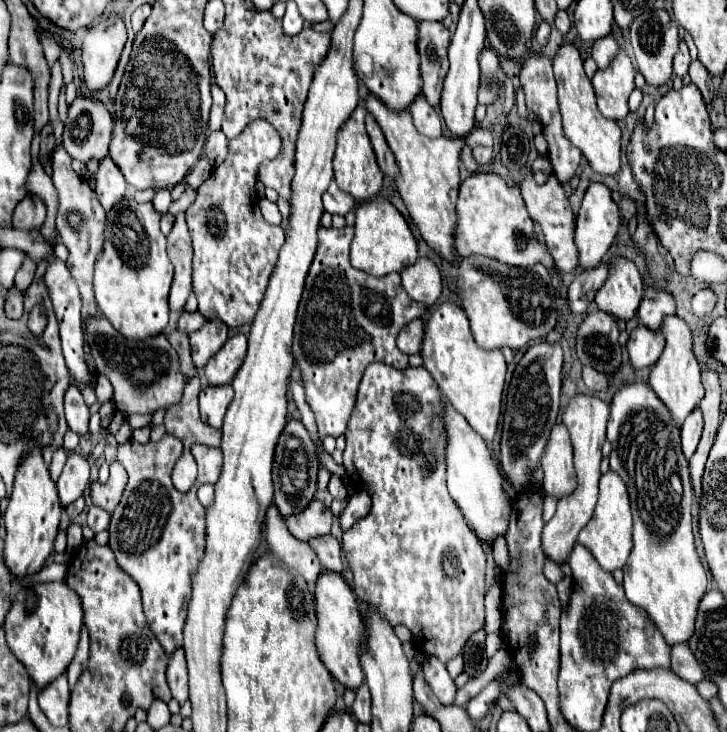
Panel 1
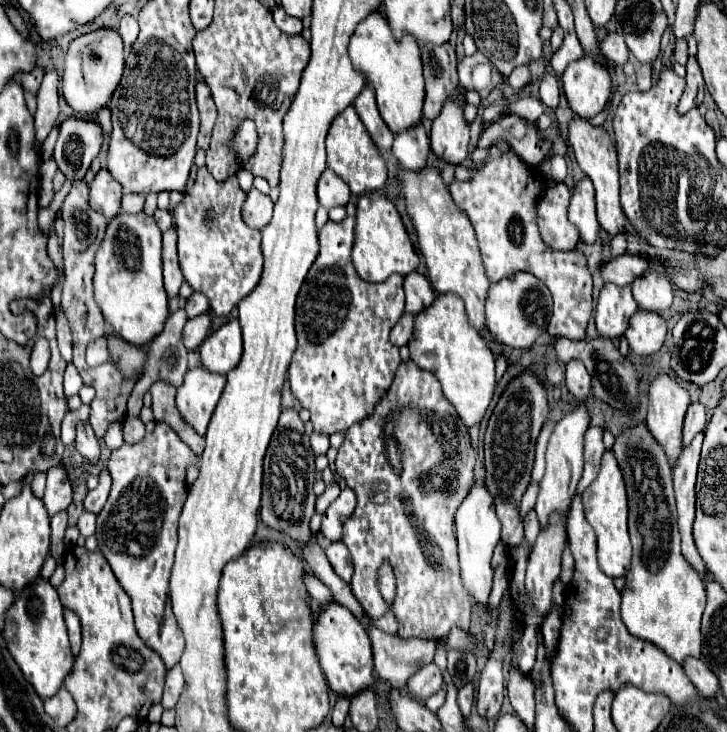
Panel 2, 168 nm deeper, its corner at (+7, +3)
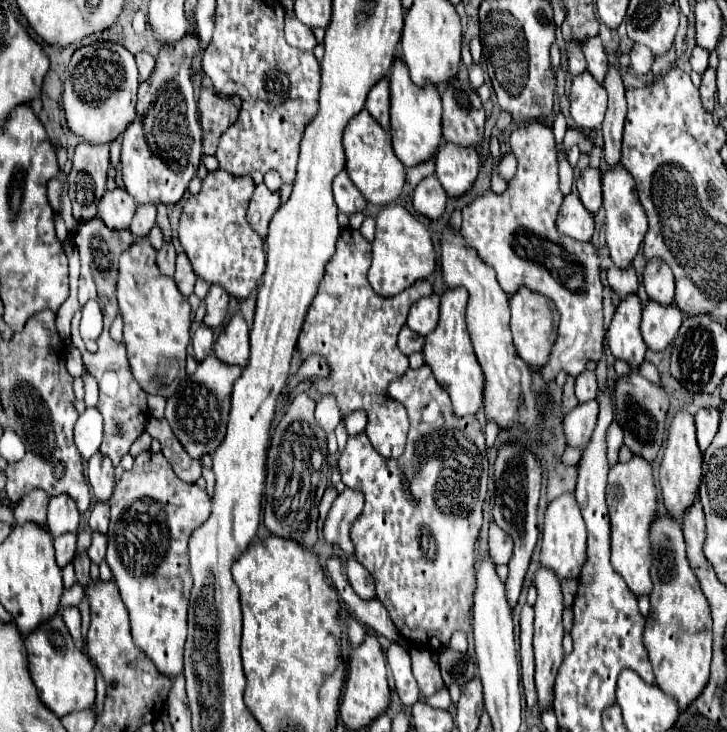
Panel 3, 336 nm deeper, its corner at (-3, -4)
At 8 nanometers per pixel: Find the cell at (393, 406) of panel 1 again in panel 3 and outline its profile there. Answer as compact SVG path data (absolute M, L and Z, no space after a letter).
M428 365L408 369L388 387L388 395L400 401L410 417L408 445L398 459L386 459L370 445L368 437L348 437L338 469L348 489L364 493L366 505L352 525L354 555L374 579L376 599L386 607L400 633L416 645L446 647L454 631L472 629L470 605L474 595L474 545L482 527L482 505L486 499L488 459L480 421L456 417L448 393L438 385Z

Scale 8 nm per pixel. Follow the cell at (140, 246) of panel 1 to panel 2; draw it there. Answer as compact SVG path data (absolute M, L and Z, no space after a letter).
M116 214L96 254L94 300L114 332L132 346L150 344L168 318L168 296L162 284L162 232L152 216Z

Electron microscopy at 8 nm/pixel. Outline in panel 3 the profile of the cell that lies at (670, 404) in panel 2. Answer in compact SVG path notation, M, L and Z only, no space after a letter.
M680 409L672 419L666 451L662 455L662 465L660 465L662 501L666 501L666 507L670 509L670 513L674 513L674 517L682 519L690 501L694 501L694 495L700 485L700 465L702 465L702 451L698 449L698 443L696 443L694 417L686 409Z

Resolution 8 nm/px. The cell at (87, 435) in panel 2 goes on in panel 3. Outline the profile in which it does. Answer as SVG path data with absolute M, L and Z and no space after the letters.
M96 451L86 463L86 477L88 477L88 483L92 487L96 501L108 501L114 491L114 485L116 485L114 465L112 465L110 457Z

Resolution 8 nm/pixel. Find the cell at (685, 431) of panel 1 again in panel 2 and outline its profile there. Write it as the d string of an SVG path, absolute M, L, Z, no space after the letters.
M692 402L688 406L684 420L684 440L682 440L684 446L688 446L698 432L704 432L704 428L706 428L706 408L700 402Z

